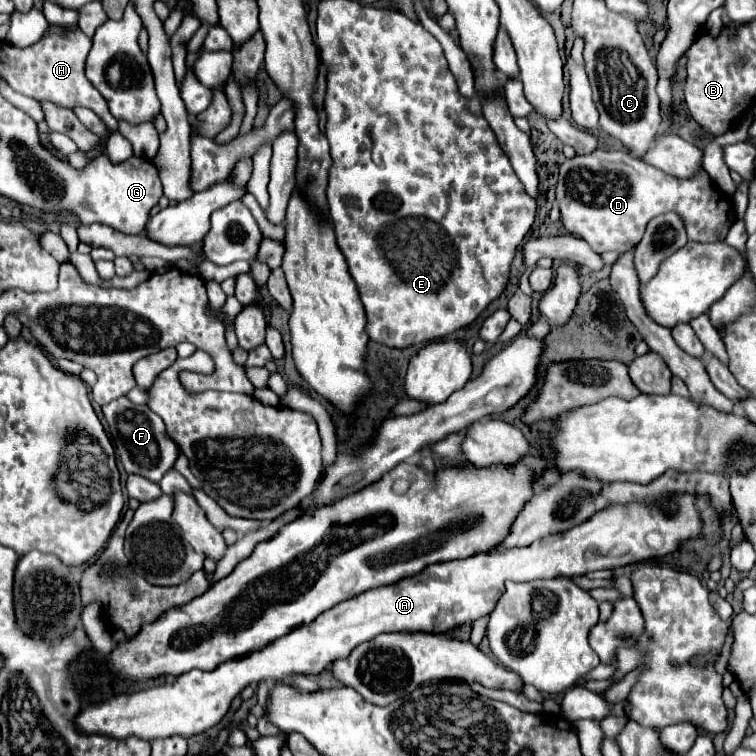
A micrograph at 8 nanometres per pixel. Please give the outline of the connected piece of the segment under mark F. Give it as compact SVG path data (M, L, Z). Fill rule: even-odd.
M118 397L116 401L102 407L102 413L110 427L110 437L120 453L120 461L128 473L144 475L146 479L160 481L166 471L172 469L178 447L172 437L166 433L164 421L148 407L148 405L134 405L128 397Z

